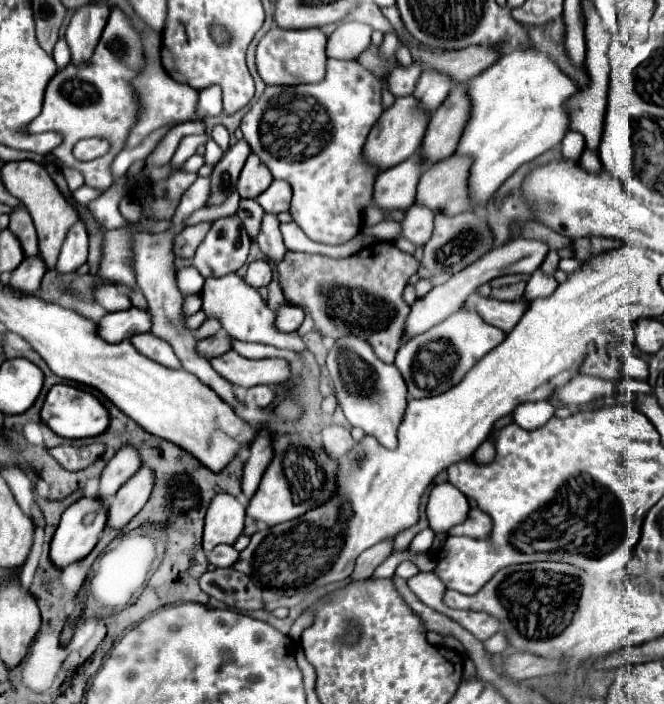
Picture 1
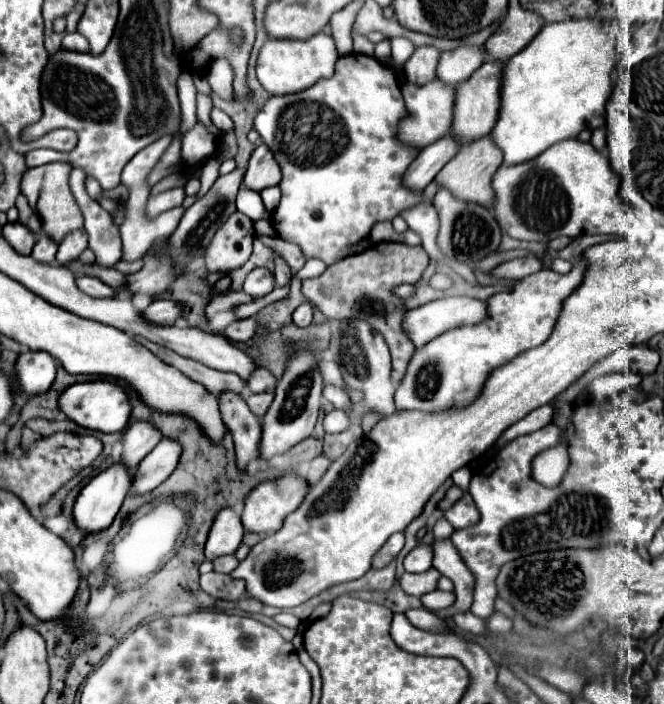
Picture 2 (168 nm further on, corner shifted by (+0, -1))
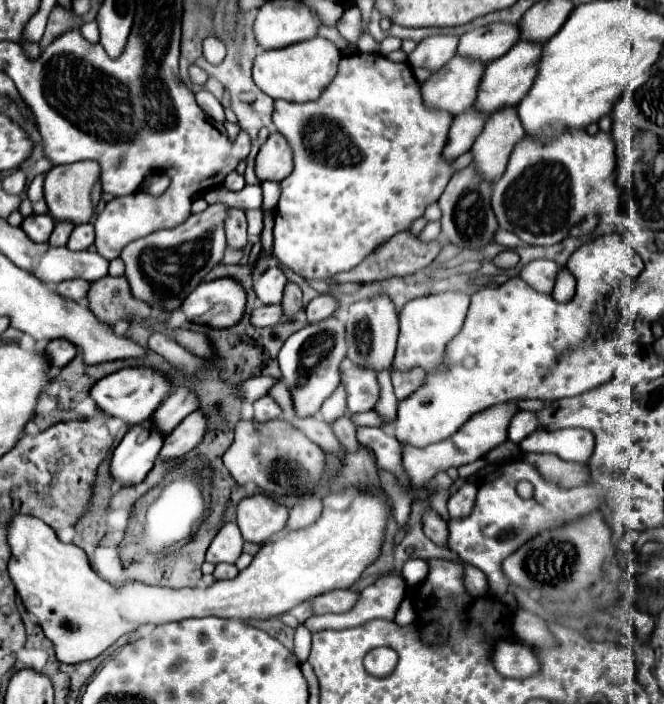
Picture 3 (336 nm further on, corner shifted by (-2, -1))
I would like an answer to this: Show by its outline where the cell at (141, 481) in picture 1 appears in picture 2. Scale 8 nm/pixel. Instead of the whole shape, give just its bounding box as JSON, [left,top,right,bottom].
[130,439,180,495]

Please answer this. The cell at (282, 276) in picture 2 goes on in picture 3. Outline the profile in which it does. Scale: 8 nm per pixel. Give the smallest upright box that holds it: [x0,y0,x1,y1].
[282,283,304,321]

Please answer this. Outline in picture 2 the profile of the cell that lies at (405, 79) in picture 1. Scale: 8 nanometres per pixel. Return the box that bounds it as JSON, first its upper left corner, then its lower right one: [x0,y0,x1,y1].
[404,47,440,85]

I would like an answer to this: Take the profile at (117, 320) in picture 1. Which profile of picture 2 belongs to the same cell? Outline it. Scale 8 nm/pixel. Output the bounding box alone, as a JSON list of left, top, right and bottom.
[142,299,180,325]

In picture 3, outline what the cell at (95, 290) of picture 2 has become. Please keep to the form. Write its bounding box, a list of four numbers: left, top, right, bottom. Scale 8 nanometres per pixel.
[56,279,90,301]

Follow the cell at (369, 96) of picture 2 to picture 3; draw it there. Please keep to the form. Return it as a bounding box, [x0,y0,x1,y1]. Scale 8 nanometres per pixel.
[272,51,454,279]

